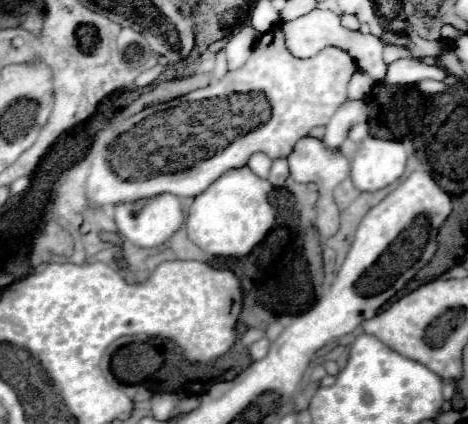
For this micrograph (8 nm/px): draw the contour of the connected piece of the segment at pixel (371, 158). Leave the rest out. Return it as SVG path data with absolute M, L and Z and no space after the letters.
M365 138L351 164L351 180L359 192L375 192L403 176L407 150L401 142Z

